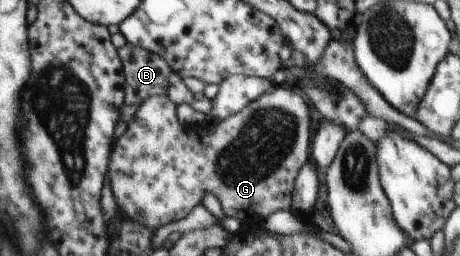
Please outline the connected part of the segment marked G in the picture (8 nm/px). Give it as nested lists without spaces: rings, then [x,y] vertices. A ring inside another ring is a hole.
[[[280,86],[209,128],[180,126],[176,104],[167,94],[152,96],[139,105],[124,134],[113,144],[108,164],[111,190],[118,208],[127,219],[153,231],[185,218],[197,204],[202,204],[205,194],[218,198],[226,216],[249,217],[251,213],[259,212],[266,218],[275,211],[289,211],[298,172],[311,158],[309,128],[309,104],[297,92]]]

